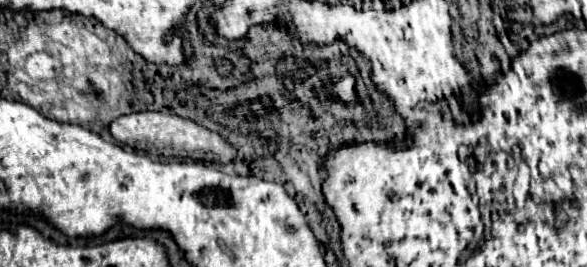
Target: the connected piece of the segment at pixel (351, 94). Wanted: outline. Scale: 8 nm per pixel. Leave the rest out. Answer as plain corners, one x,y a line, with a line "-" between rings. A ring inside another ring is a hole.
347,75
345,79
341,79
339,83
335,83
335,85
331,85
331,87
325,87
325,89
321,89
319,91
319,95
333,95
333,97
337,97
337,99
341,99
341,101
345,101
345,103
349,103
349,101
353,101
355,99
355,79
351,77
351,75

